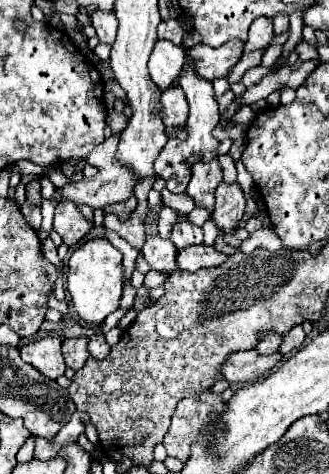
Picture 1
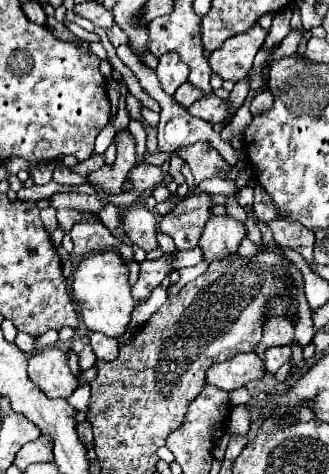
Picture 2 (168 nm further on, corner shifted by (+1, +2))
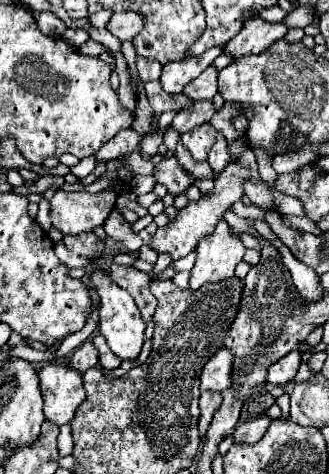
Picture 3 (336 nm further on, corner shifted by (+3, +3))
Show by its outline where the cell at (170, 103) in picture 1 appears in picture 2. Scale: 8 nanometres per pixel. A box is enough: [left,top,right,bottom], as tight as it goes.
[174,82,202,106]

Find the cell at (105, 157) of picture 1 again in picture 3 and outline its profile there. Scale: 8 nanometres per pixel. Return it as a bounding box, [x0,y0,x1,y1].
[154,157,194,197]

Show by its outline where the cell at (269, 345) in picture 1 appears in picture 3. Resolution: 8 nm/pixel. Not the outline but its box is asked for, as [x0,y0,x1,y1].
[268,349,302,385]

